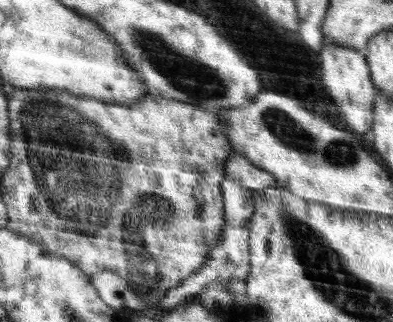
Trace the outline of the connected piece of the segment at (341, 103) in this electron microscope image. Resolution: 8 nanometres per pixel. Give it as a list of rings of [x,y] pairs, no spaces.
[[[324,42],[321,48],[322,82],[325,90],[339,111],[339,121],[345,129],[356,135],[370,135],[374,119],[377,89],[371,82],[366,54],[351,46]]]

